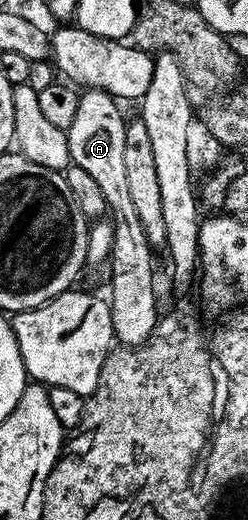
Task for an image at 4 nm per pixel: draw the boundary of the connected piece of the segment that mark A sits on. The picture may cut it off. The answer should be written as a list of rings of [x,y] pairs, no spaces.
[[[87,89],[79,95],[76,116],[67,130],[70,159],[73,165],[91,174],[103,193],[110,221],[113,224],[113,240],[110,249],[109,265],[114,265],[114,275],[110,278],[110,294],[108,301],[112,312],[114,337],[123,347],[141,346],[147,342],[158,327],[160,309],[158,298],[154,295],[154,254],[148,236],[144,236],[144,224],[136,213],[136,206],[129,195],[129,183],[125,173],[124,136],[126,135],[126,120],[118,108],[119,103],[113,95],[105,90]]]

